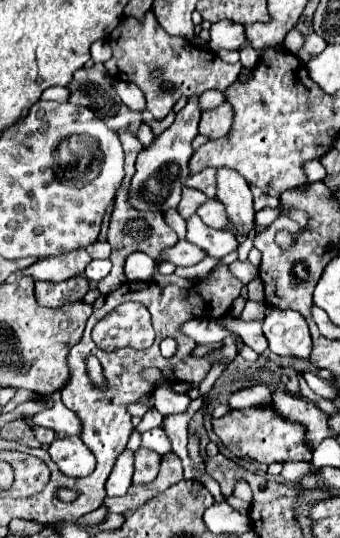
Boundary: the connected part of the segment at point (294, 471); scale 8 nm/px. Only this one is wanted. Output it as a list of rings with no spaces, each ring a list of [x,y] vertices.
[[[286,462],[283,464],[283,469],[281,471],[281,476],[287,480],[291,481],[294,486],[300,484],[303,476],[311,474],[312,472],[317,472],[318,468],[314,468],[308,462]]]

